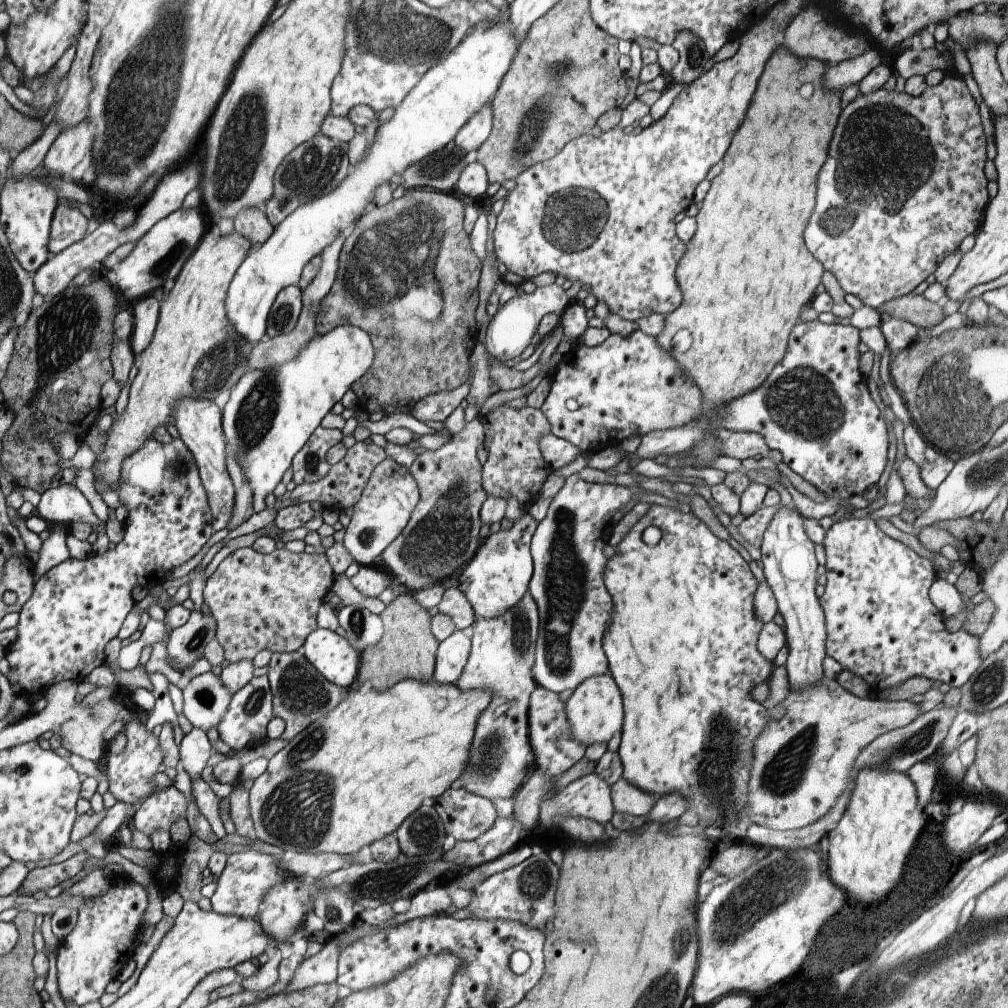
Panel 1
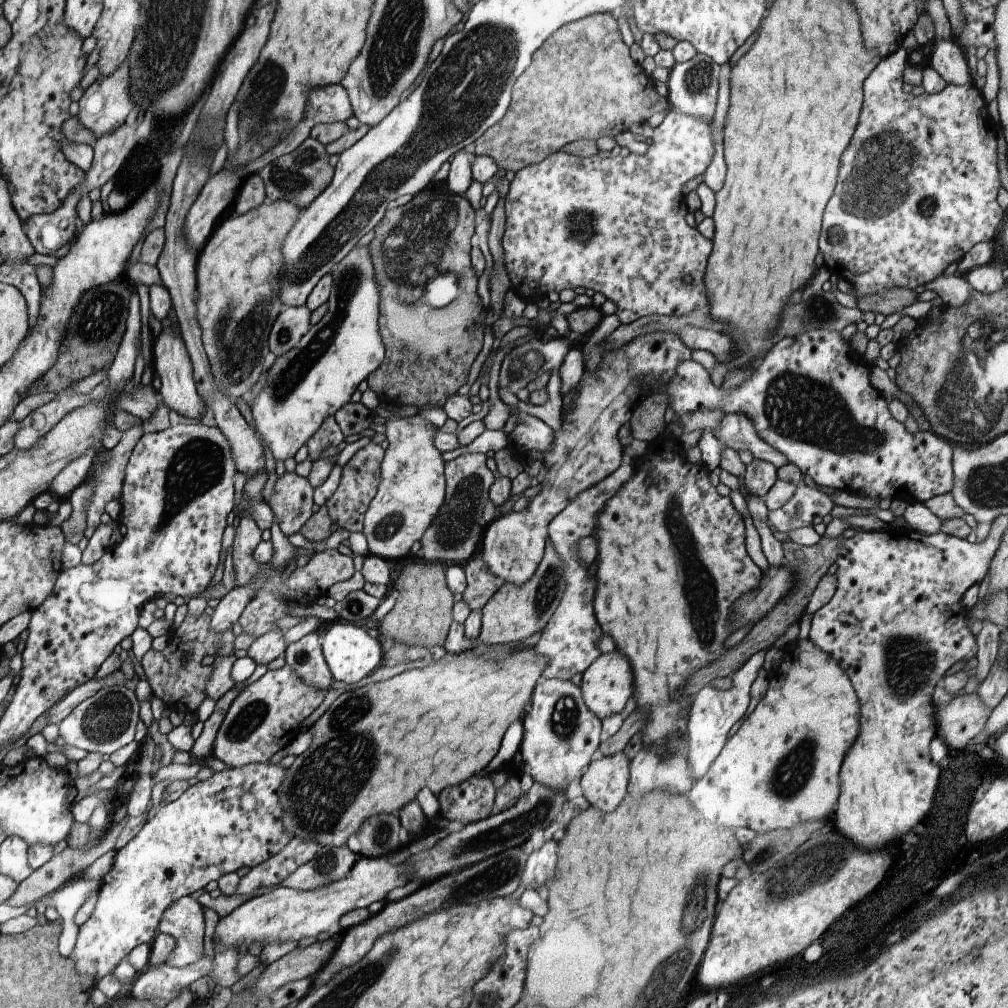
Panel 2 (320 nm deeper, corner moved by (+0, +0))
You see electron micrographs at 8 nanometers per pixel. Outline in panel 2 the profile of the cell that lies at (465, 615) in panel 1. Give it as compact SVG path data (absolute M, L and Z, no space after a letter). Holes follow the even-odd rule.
M474 556L463 564L467 580L463 599L472 609L480 609L501 586L500 579L487 567L483 556Z

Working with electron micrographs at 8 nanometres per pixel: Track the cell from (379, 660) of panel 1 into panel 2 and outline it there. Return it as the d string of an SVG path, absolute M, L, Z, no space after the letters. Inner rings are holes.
M415 559L405 566L395 582L398 597L392 610L378 626L380 638L426 647L442 646L453 624L454 593L449 589L445 577L446 567L439 562Z

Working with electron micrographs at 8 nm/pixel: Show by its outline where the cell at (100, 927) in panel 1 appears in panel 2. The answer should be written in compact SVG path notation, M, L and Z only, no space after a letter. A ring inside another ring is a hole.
M250 763L224 769L208 780L189 786L177 800L162 804L154 818L147 820L142 830L117 851L112 868L102 878L92 916L79 926L77 943L71 955L77 972L93 976L97 982L112 974L133 948L153 942L160 919L172 903L204 889L209 882L217 882L224 874L236 872L242 866L255 867L282 851L294 838L285 829L285 812L281 804L280 788L287 775L287 769L280 763Z

